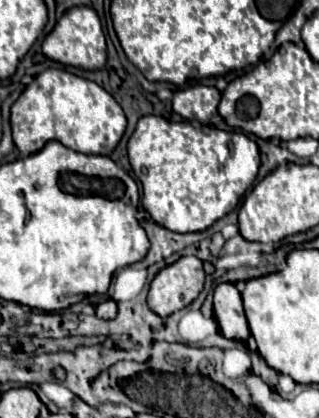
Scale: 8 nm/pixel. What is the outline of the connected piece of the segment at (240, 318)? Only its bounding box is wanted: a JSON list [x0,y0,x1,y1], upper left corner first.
[214,283,250,341]

